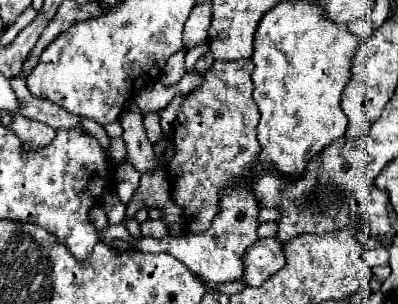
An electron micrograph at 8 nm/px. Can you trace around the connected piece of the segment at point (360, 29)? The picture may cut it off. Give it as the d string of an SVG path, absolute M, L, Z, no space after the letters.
M361 18L361 20L353 22L353 24L349 24L347 28L351 28L355 34L359 34L361 40L371 38L371 34L373 34L373 30L371 30L371 20L369 20L369 18Z

